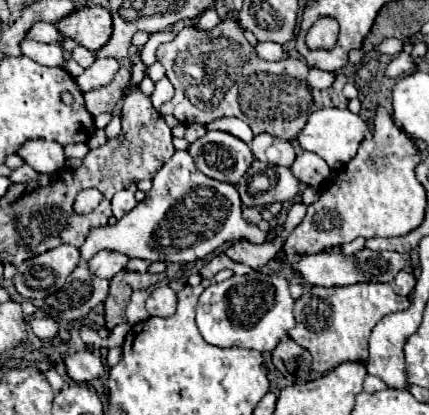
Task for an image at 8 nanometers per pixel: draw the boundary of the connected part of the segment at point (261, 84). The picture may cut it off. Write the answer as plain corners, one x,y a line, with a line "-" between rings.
232,18
222,20
212,30
198,30
194,26
180,30
172,42
162,44
158,48
158,62
166,68
166,78
172,82
172,86
176,90
174,98
162,106
160,114
174,114
174,118
180,120
180,124
184,124
184,126
194,124
194,122
206,126
214,118
236,116
236,118
244,120
252,128
254,134
268,132
278,138
284,138
284,140
294,140
296,132
300,132
300,128
304,128
306,118
310,116
310,106
312,106
312,112
316,112
320,108
348,108
348,100
342,96
342,88
348,82
348,78
344,74
336,74
336,80
328,90
310,92
308,84
304,84
308,66
302,60
284,58
280,62
266,62
266,60
258,58
254,46
244,38
238,22

